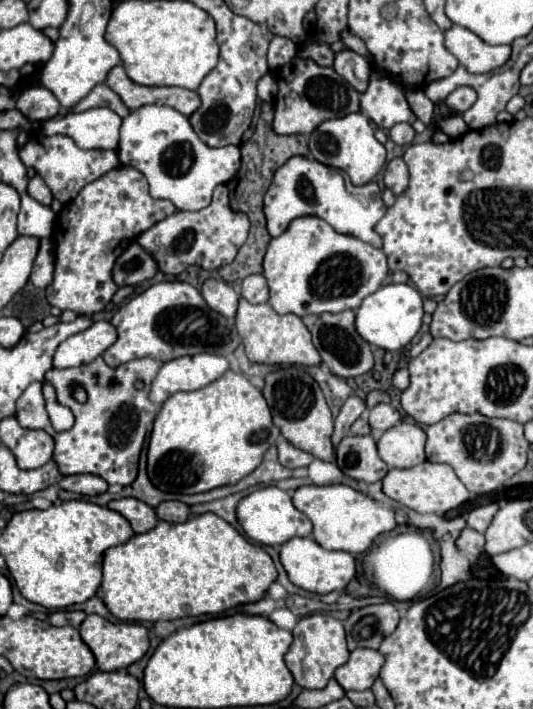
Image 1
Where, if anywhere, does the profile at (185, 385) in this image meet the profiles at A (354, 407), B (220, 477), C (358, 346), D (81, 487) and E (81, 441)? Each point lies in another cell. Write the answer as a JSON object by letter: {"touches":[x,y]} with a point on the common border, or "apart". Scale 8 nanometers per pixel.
{"A":"apart","B":{"touches":[194,389]},"C":"apart","D":"apart","E":{"touches":[150,387]}}

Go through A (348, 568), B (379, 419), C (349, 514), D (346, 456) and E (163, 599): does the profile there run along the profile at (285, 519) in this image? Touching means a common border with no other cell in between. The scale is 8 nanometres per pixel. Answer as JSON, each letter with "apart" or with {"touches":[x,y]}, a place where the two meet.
{"A":{"touches":[296,537]},"B":"apart","C":{"touches":[303,513]},"D":"apart","E":{"touches":[247,538]}}

